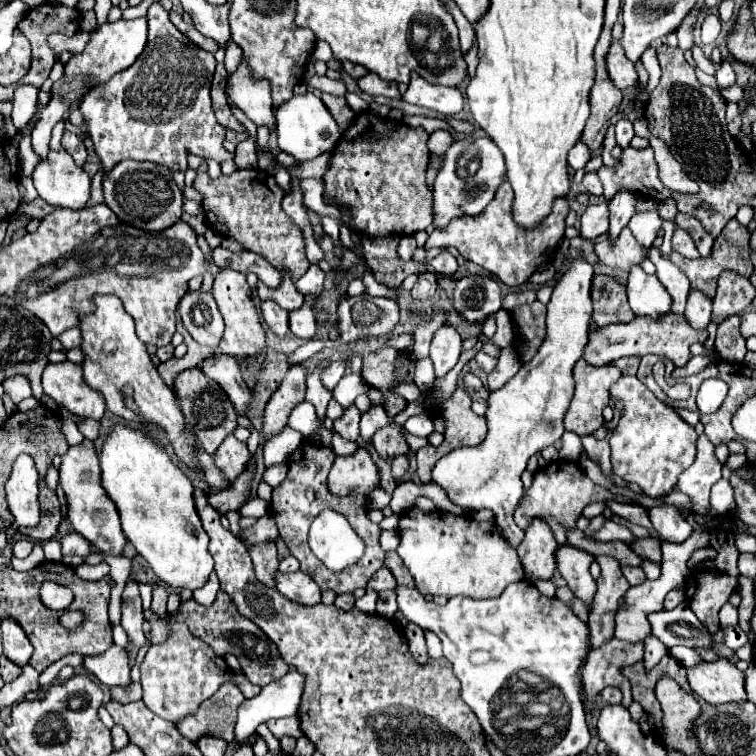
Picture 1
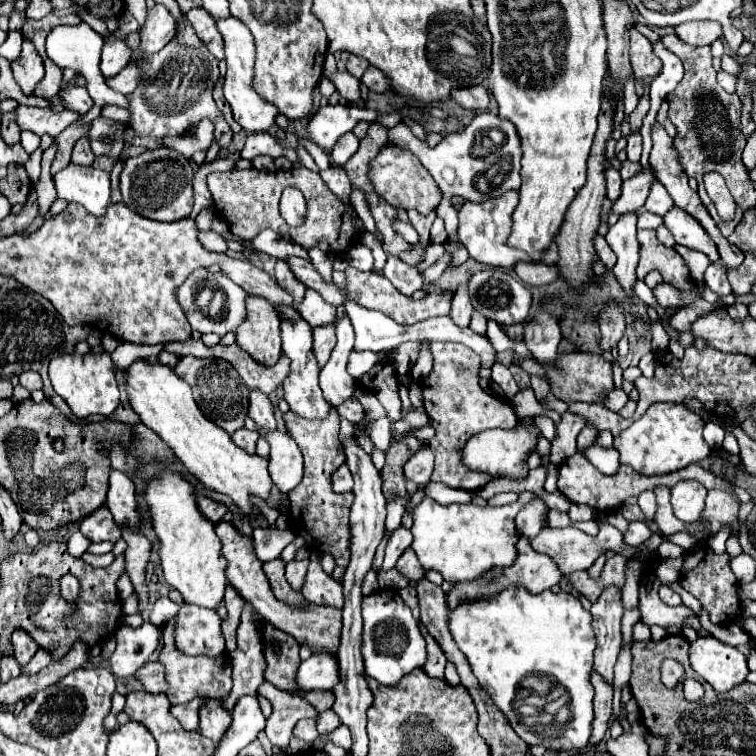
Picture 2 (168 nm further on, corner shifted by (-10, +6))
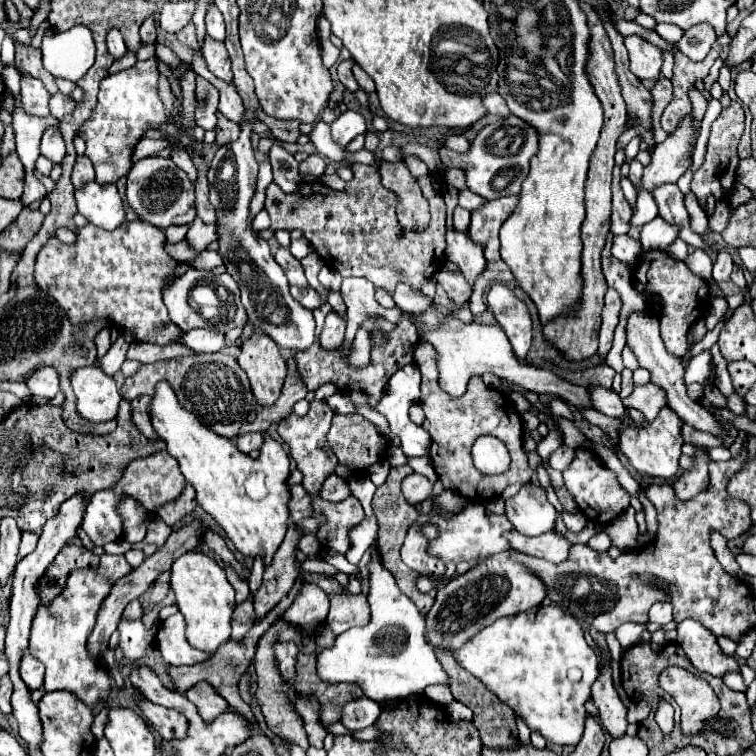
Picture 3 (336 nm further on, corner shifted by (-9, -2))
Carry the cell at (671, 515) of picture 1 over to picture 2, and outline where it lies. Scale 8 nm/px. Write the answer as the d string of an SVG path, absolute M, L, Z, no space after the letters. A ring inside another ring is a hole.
M682 480L680 484L674 484L670 492L672 492L674 514L682 522L694 522L700 518L700 512L704 508L704 498L708 492L704 484L698 484L696 480Z

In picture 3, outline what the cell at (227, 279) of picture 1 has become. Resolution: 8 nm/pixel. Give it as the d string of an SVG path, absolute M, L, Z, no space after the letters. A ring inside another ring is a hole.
M253 332L251 338L243 342L237 360L239 360L241 368L249 376L255 400L261 402L261 404L273 404L279 398L283 382L285 382L285 376L287 376L287 362L285 362L285 358L281 358L281 352L279 352L277 344L273 342L273 338Z

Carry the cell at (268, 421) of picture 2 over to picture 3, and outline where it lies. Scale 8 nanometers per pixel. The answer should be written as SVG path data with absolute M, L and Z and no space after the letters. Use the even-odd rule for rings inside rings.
M167 380L155 386L155 394L149 402L149 416L155 432L167 444L167 452L179 462L181 474L193 484L199 506L215 518L239 552L245 556L263 556L269 566L275 550L285 538L289 520L289 488L285 486L289 456L283 446L265 432L265 442L257 459L239 452L233 440L217 436L189 410L181 408Z

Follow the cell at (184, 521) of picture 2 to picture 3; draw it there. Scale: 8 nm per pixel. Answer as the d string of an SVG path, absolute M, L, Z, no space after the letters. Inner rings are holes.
M185 552L171 566L171 590L187 622L187 640L205 652L215 652L231 636L231 614L235 610L235 590L225 578L221 564L205 552Z

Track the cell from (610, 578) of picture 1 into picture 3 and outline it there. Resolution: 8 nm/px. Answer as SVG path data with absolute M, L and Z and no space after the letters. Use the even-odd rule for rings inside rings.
M597 646L599 654L601 654L601 674L593 684L591 690L591 698L599 710L599 718L601 724L605 726L605 730L617 738L621 734L625 734L627 730L627 708L623 706L623 702L619 700L615 688L613 688L613 676L611 676L611 654L609 650Z

